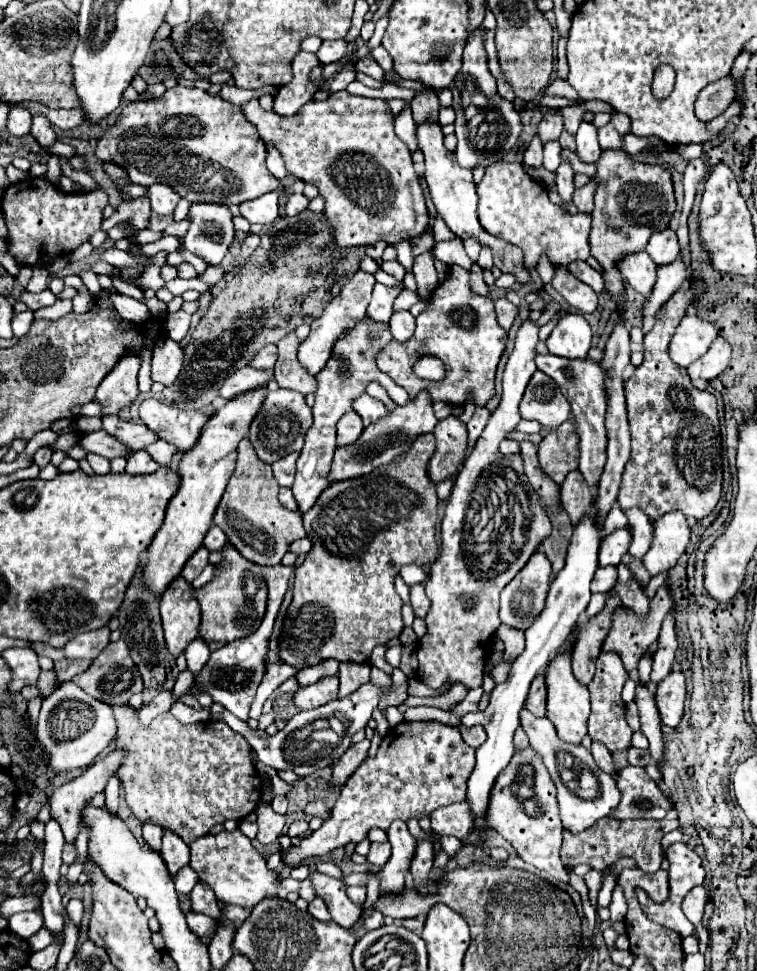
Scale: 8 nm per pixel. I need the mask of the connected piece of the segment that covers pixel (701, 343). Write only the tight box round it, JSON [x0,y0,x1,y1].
[668,314,718,368]

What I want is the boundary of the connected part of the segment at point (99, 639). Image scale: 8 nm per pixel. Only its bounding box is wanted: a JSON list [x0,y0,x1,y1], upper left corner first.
[66,626,110,660]

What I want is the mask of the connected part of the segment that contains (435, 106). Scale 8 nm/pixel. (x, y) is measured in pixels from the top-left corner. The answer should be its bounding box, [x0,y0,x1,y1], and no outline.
[412,92,440,124]

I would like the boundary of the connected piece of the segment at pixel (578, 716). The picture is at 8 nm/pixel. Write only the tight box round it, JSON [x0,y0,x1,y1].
[546,650,590,744]

